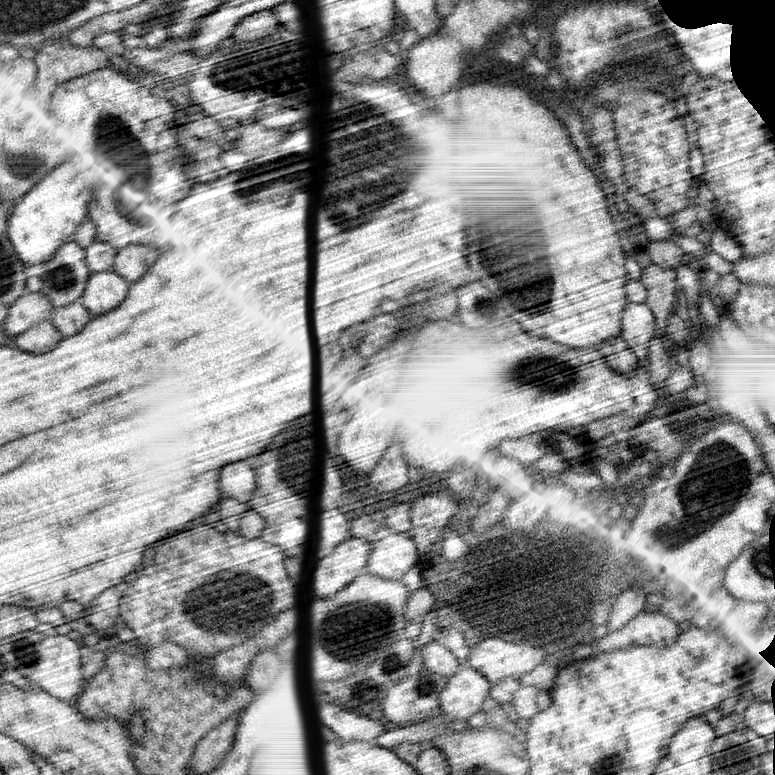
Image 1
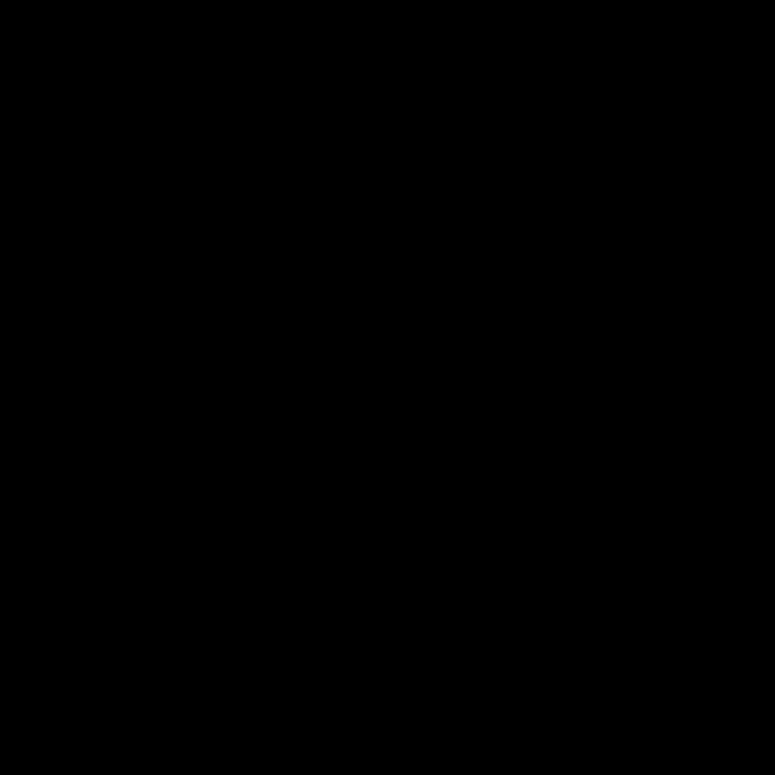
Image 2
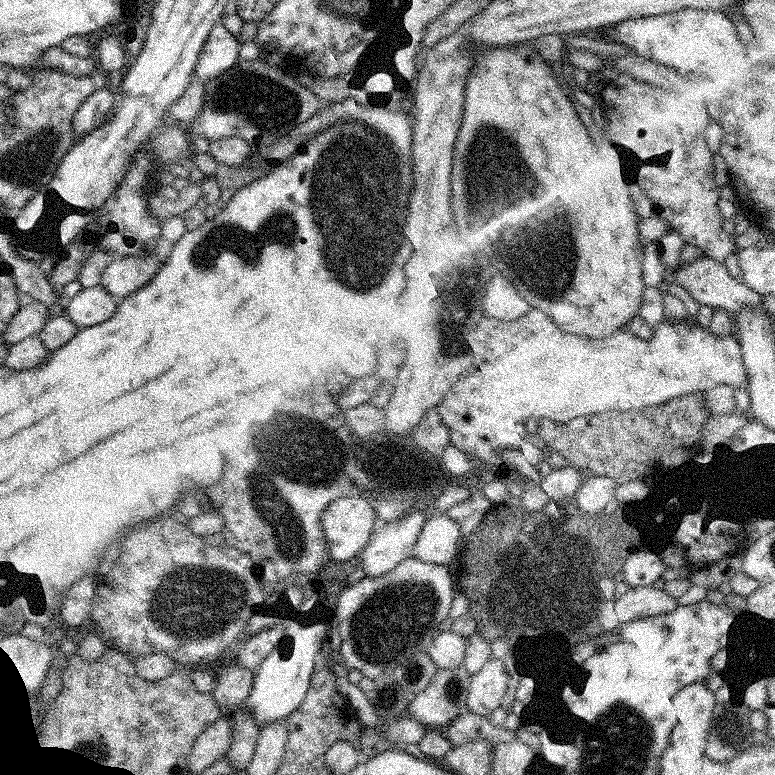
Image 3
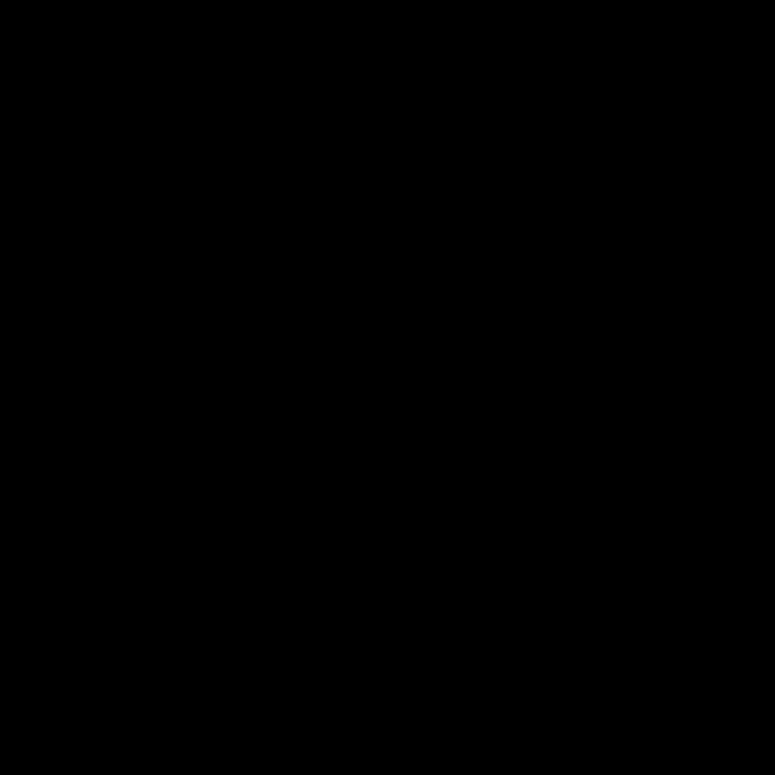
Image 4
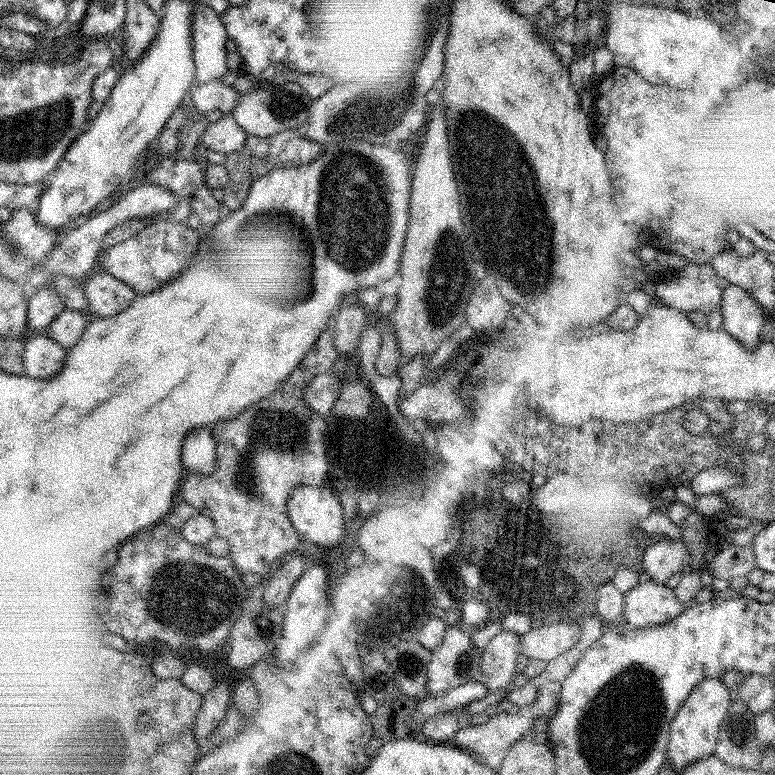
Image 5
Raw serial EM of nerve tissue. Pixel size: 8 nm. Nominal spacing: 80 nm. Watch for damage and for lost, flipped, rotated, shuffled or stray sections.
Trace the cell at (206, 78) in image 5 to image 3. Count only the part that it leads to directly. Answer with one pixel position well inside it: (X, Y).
(221, 53)

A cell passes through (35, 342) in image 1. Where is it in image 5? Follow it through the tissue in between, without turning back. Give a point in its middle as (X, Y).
(43, 359)

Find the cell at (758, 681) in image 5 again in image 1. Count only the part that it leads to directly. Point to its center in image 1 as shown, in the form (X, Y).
(762, 718)

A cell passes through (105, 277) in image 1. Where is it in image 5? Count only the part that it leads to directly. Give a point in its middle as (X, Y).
(106, 296)

